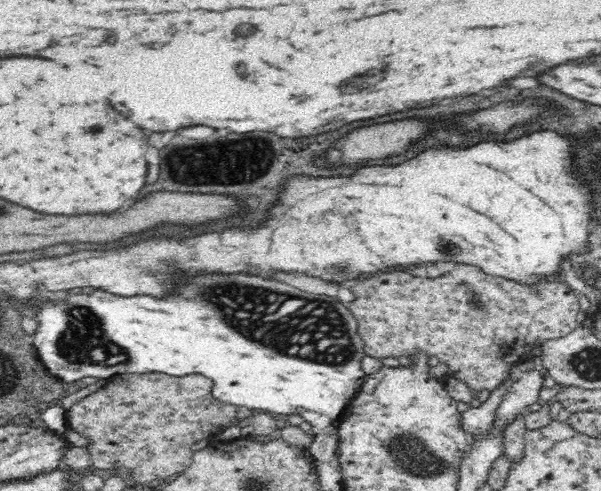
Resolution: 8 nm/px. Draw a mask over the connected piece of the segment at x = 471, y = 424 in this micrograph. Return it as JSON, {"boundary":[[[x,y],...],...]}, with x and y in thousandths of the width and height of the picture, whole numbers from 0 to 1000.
{"boundary":[[[854,758],[845,768],[832,774],[829,788],[814,796],[809,815],[800,817],[797,827],[782,829],[769,839],[767,870],[789,888],[814,884],[814,876],[824,866],[827,835],[834,827],[835,815],[840,815],[840,802],[847,790],[854,790],[860,760]]]}

